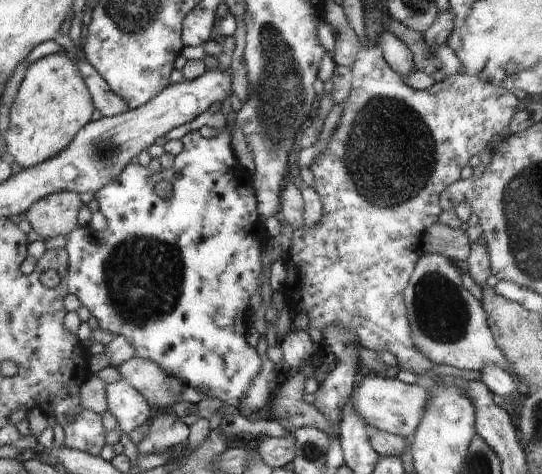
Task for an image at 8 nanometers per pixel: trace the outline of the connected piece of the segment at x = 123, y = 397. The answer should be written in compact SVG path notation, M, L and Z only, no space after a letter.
M125 379L120 382L109 384L108 400L110 403L110 411L117 417L120 427L127 433L135 431L137 427L145 425L151 418L151 407L149 400L143 395L138 388L128 384Z

